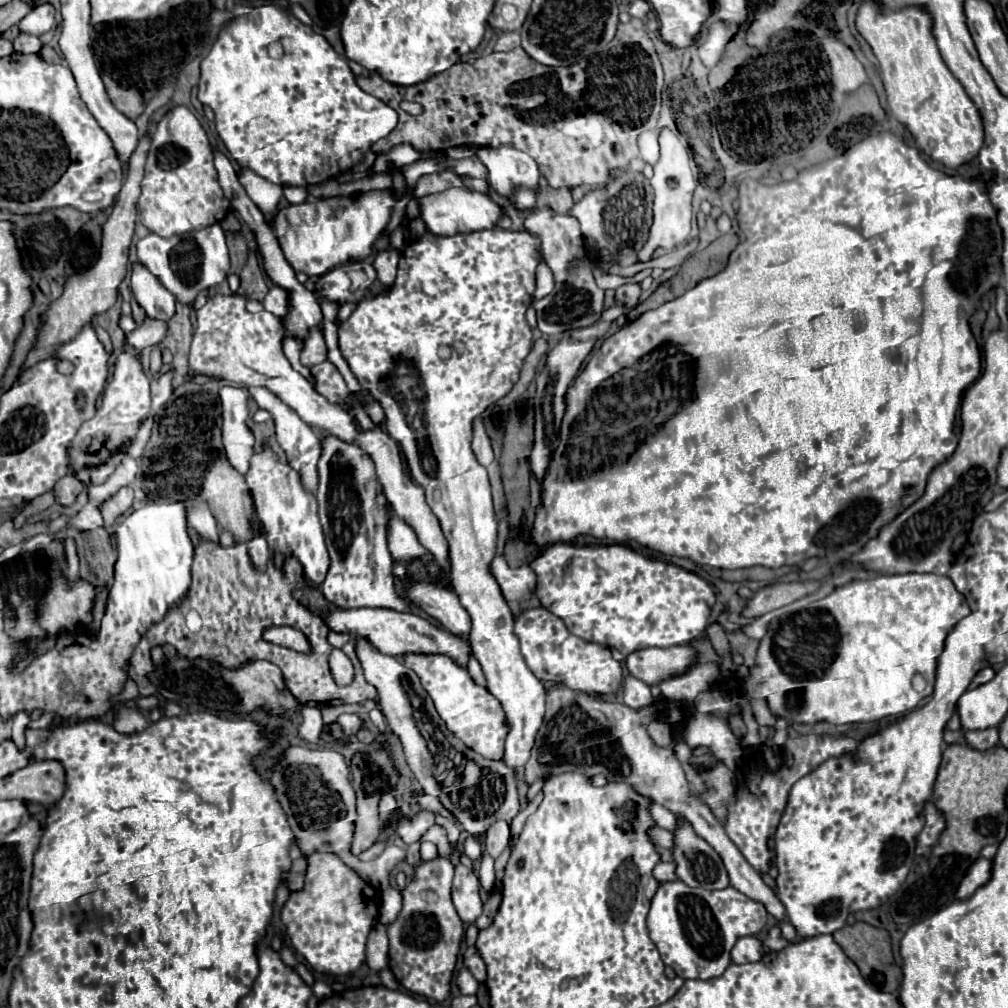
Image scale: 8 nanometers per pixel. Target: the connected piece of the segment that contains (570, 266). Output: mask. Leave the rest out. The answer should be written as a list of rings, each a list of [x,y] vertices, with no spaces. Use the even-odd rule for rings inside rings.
[[[552,208],[534,210],[532,216],[526,218],[526,230],[540,238],[540,248],[546,264],[554,272],[556,286],[554,290],[538,300],[532,302],[538,314],[538,330],[546,336],[560,336],[574,328],[586,328],[600,320],[604,310],[604,290],[600,290],[592,276],[592,264],[584,252],[584,238],[580,232],[580,224],[570,214],[558,214]]]

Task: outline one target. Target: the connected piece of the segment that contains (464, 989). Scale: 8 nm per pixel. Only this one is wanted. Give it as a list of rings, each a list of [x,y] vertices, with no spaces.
[[[462,968],[460,970],[460,974],[458,974],[458,978],[456,978],[456,984],[458,984],[458,988],[460,988],[460,992],[462,994],[476,994],[476,990],[478,990],[478,980],[466,970],[466,968]]]

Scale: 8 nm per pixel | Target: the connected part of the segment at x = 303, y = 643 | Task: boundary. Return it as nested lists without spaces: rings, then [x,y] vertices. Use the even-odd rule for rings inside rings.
[[[286,626],[276,628],[276,630],[282,632],[282,644],[284,644],[284,646],[300,646],[302,652],[308,652],[308,650],[310,650],[308,640],[304,638],[304,634],[300,634],[300,630],[296,630],[296,628],[286,628]]]

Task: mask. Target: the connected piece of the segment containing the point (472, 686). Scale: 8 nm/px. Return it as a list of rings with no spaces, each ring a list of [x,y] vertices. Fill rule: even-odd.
[[[404,654],[404,666],[414,670],[420,676],[422,686],[434,700],[434,706],[446,726],[460,738],[468,748],[476,750],[484,758],[502,760],[504,756],[504,734],[508,734],[508,726],[504,726],[504,710],[500,710],[500,702],[488,692],[486,686],[478,686],[468,674],[466,666],[456,664],[448,654]]]

